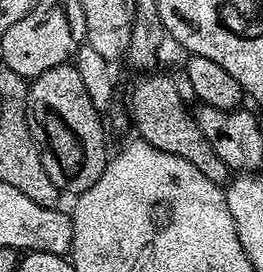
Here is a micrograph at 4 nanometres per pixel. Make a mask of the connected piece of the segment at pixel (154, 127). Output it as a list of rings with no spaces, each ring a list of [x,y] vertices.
[[[149,72],[147,75],[140,75],[136,86],[132,89],[132,121],[136,124],[139,140],[150,143],[150,147],[161,149],[170,155],[178,155],[186,159],[186,163],[194,163],[206,179],[213,181],[215,185],[223,186],[229,180],[230,170],[222,159],[218,159],[218,151],[202,135],[198,127],[193,110],[178,95],[178,87],[174,87],[171,76]]]

